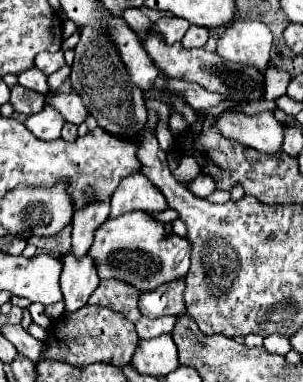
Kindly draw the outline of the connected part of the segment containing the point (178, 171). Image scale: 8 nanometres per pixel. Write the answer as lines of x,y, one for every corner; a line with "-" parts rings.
182,157
180,159
180,163
178,163
178,167
172,171
172,175
180,181
180,183
190,183
196,175
200,173
200,167
198,167
198,163
194,161
194,157

